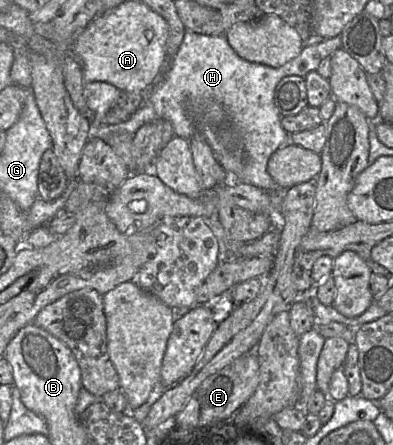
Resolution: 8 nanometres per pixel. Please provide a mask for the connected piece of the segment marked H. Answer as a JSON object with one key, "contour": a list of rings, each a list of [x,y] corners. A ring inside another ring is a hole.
{"contour":[[[186,31],[183,41],[171,63],[171,67],[164,77],[148,90],[147,103],[155,111],[156,117],[169,122],[177,137],[190,140],[195,136],[196,111],[206,110],[206,107],[219,106],[225,113],[224,127],[229,134],[229,139],[234,147],[242,147],[245,151],[245,162],[238,182],[252,184],[263,190],[278,188],[268,173],[268,162],[271,155],[280,147],[293,144],[291,136],[281,126],[281,115],[274,103],[274,90],[278,82],[285,76],[297,75],[305,77],[310,71],[316,71],[320,62],[330,57],[341,48],[340,36],[326,39],[315,45],[303,47],[301,53],[284,65],[274,68],[260,63],[254,63],[241,58],[230,46],[226,35],[204,35]]]}

